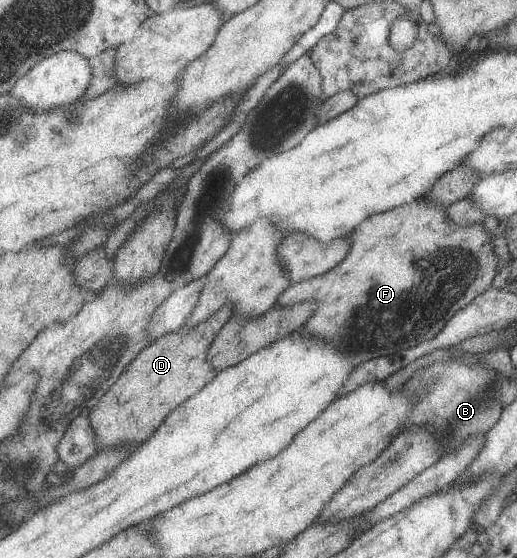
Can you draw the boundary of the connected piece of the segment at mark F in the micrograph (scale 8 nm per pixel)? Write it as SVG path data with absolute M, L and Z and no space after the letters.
M425 196L371 215L349 233L350 249L338 265L322 275L290 284L278 295L275 305L286 307L302 301L316 301L314 313L301 325L299 333L306 339L326 341L338 349L350 351L358 363L397 354L432 339L457 311L491 287L497 273L498 258L492 247L494 235L486 232L481 222L472 225L450 223L446 219L446 206L436 205Z

